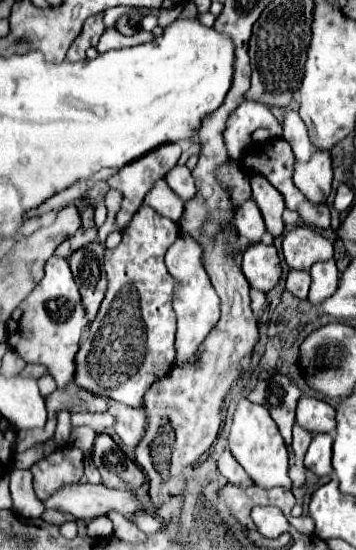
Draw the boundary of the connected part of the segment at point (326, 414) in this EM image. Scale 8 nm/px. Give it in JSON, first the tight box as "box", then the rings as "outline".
{"box":[297,397,335,433],"outline":[[[301,397],[297,405],[297,421],[311,433],[333,433],[335,409],[323,399]]]}

